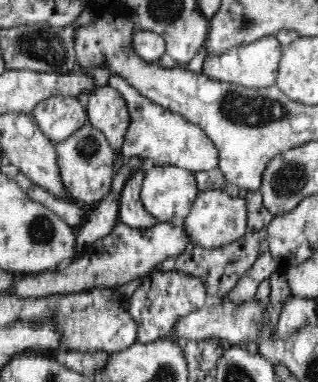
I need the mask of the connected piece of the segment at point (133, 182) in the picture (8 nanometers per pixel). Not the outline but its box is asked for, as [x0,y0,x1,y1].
[118,169,159,230]

